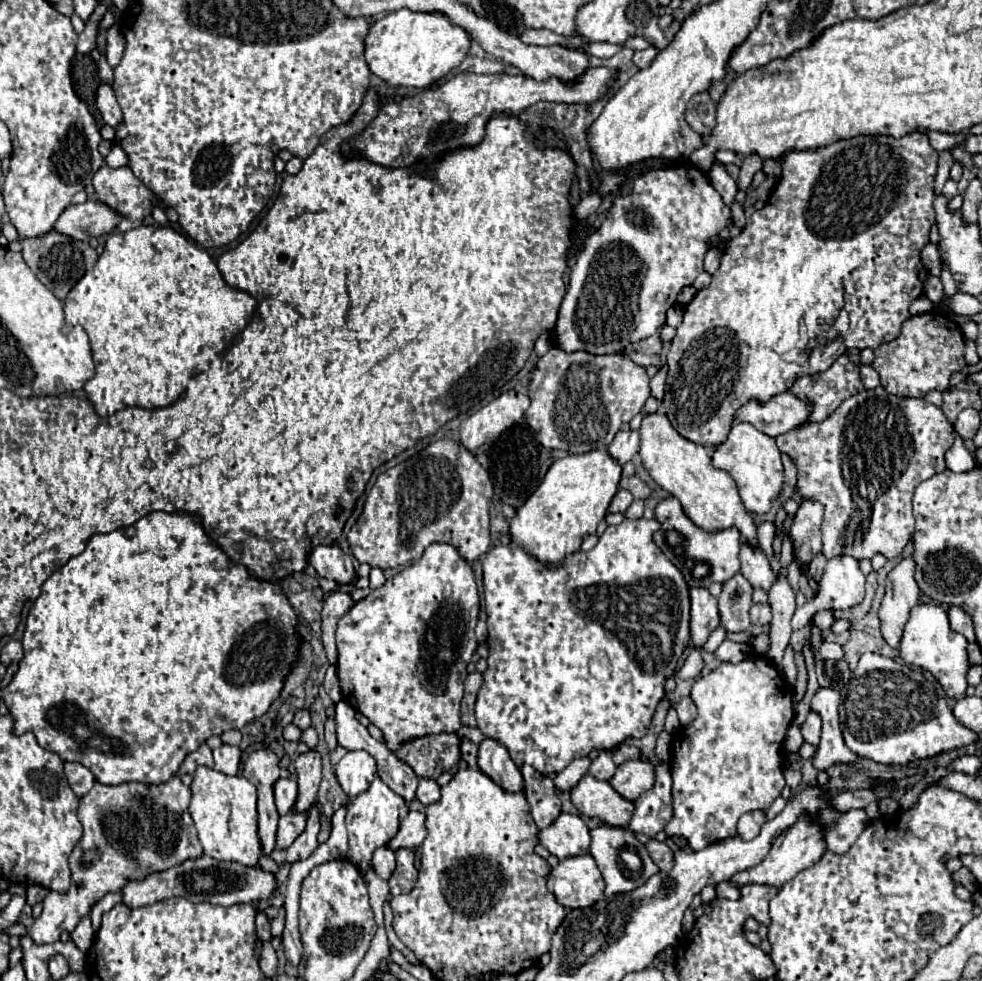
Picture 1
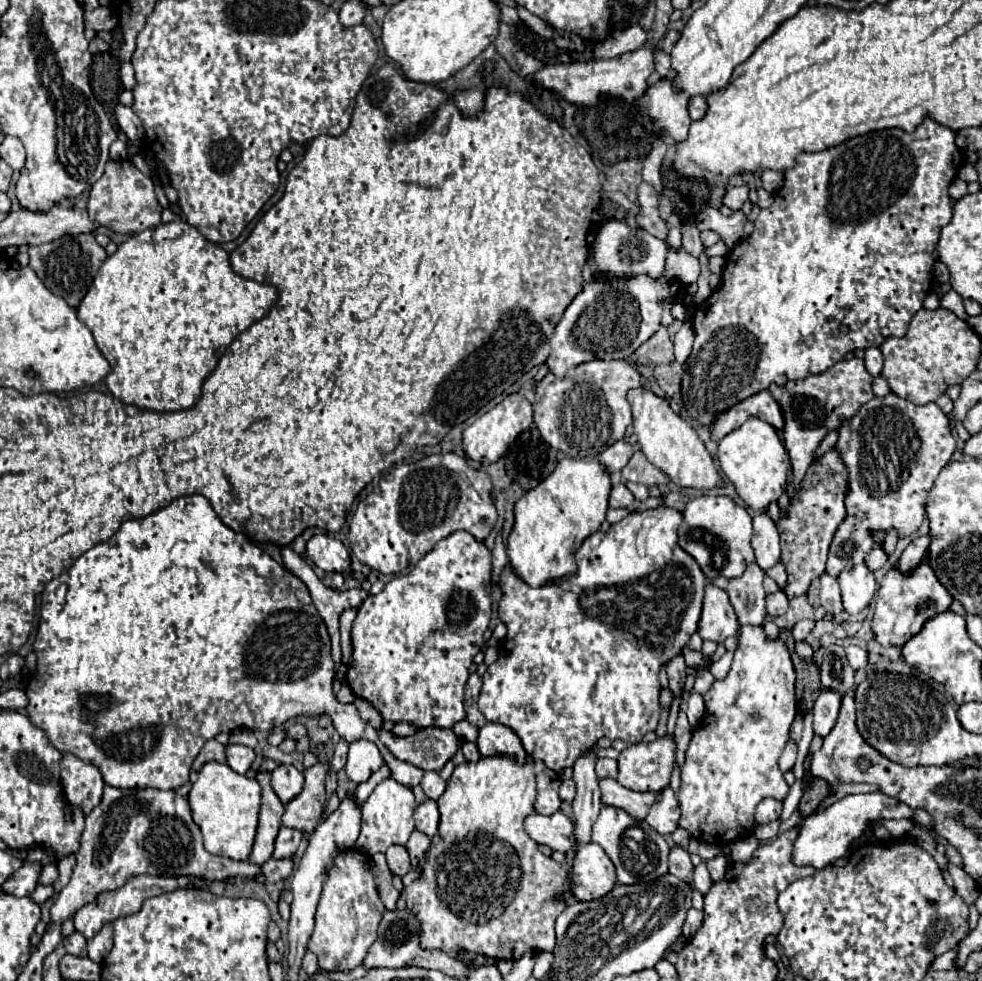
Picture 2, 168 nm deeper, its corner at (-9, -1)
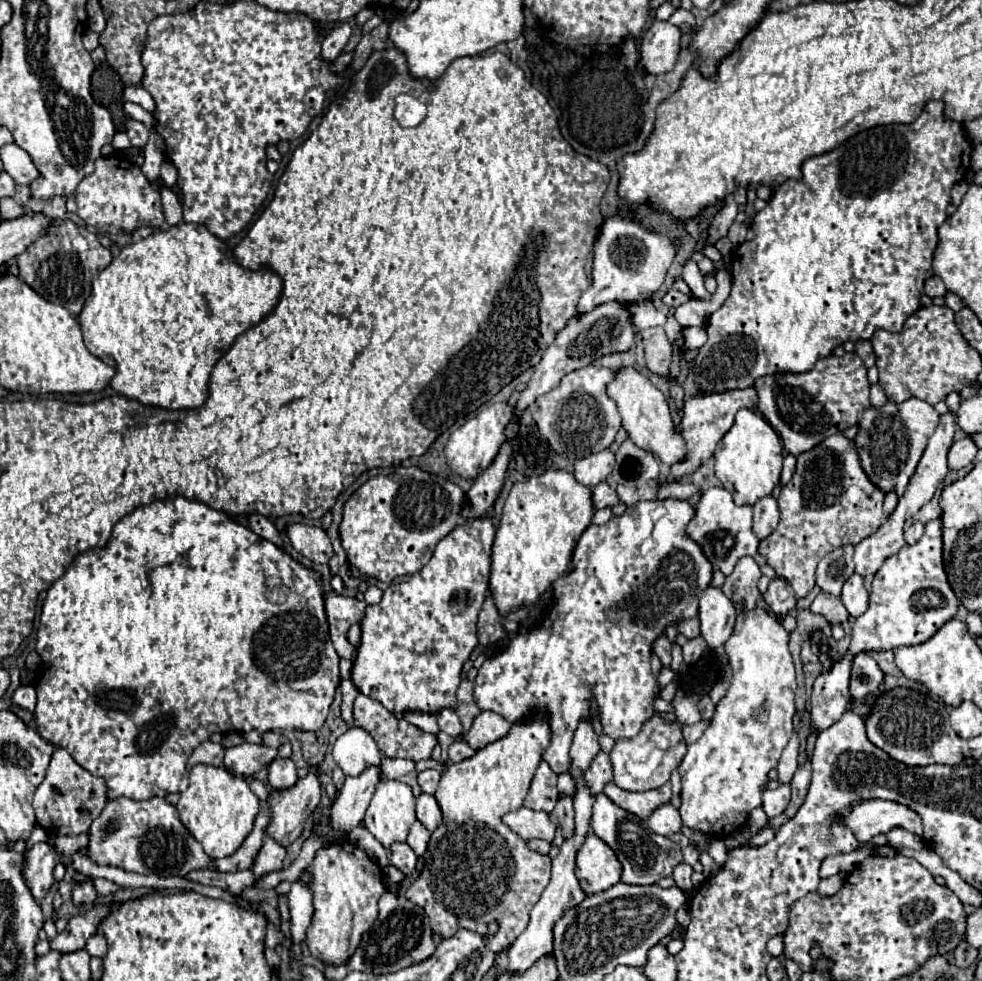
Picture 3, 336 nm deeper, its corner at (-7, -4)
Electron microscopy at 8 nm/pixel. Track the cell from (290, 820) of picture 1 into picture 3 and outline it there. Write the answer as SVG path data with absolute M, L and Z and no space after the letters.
M263 838L263 846L257 852L249 872L253 872L255 876L263 876L263 874L269 874L269 872L279 872L281 864L283 864L283 858L285 858L285 848L277 846L277 842L273 842L273 838Z

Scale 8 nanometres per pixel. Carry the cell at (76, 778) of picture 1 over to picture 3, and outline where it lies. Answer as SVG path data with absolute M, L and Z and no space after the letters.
M57 748L51 756L45 780L37 786L33 796L35 818L39 826L49 834L55 836L77 836L89 832L91 822L101 814L107 804L107 784L103 778L93 776L85 768L81 768L67 750Z

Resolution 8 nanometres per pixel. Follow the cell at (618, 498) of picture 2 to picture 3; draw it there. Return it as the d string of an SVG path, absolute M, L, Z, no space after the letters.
M601 482L591 488L591 500L593 500L593 508L607 508L619 502L615 490L607 482Z

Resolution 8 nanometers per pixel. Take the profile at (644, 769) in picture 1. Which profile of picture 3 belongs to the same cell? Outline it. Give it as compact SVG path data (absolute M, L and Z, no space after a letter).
M653 714L643 724L643 728L637 736L615 742L615 746L609 754L611 764L613 764L613 776L615 776L613 782L619 788L631 790L631 792L645 792L645 790L659 788L665 782L669 782L671 772L681 764L685 752L687 752L687 744L681 734L681 724L677 720L667 722L659 714Z

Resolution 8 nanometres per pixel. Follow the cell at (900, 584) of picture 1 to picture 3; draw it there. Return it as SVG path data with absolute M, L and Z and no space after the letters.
M913 522L907 530L905 530L905 542L907 544L913 544L913 542L917 542L917 538L921 538L921 534L923 534L923 524L921 522Z

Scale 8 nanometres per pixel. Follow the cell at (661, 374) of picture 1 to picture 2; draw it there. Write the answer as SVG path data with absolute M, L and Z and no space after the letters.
M685 321L683 327L679 329L679 333L677 333L675 339L673 339L673 343L675 343L675 361L677 361L677 363L683 363L683 361L689 357L693 339L695 339L693 327L691 327L689 321Z

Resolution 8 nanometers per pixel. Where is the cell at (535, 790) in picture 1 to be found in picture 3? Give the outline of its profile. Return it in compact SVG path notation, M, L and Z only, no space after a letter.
M543 760L533 776L533 782L529 786L529 794L523 806L531 810L543 810L549 814L555 808L555 802L557 802L557 774Z

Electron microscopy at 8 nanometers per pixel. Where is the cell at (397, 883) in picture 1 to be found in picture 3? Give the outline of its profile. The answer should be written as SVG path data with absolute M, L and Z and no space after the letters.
M415 820L415 824L413 824L411 830L409 830L407 844L413 846L413 850L421 856L421 854L427 850L427 842L429 842L429 838L431 838L431 832L429 832L419 820Z

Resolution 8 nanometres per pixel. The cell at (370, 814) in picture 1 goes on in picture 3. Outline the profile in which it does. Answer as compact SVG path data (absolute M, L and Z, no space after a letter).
M383 780L363 818L365 828L389 848L393 842L405 842L409 826L415 822L415 796L411 788L397 780Z

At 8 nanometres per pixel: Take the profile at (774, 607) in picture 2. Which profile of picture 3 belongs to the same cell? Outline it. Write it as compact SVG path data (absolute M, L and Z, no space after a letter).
M779 576L771 580L771 584L769 584L767 592L763 594L763 598L769 604L769 608L773 610L773 614L777 614L777 616L789 614L797 604L793 588L789 586L789 582L785 578L779 578Z

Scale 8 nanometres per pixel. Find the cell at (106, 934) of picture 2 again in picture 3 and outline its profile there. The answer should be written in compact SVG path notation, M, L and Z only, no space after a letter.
M95 934L95 936L87 942L85 950L87 950L91 956L99 956L99 958L103 958L103 956L105 956L105 950L107 950L105 936L97 936L97 934Z

